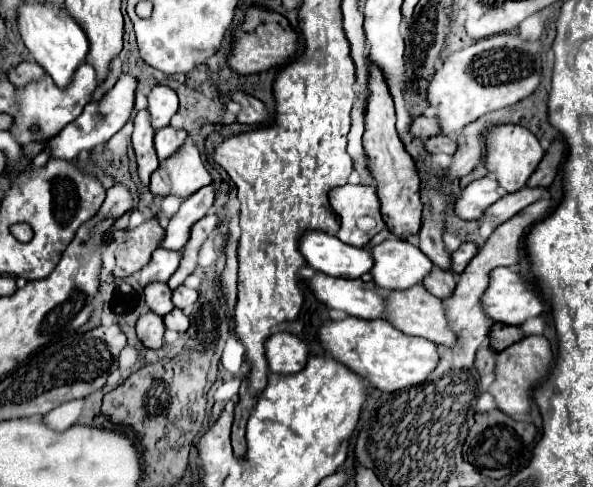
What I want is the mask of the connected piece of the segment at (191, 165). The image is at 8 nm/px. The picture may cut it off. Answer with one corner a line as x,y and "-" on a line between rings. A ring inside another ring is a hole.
189,139
177,155
159,163
151,175
149,191
159,197
177,195
185,199
205,185
211,185
211,175
207,173
197,147

